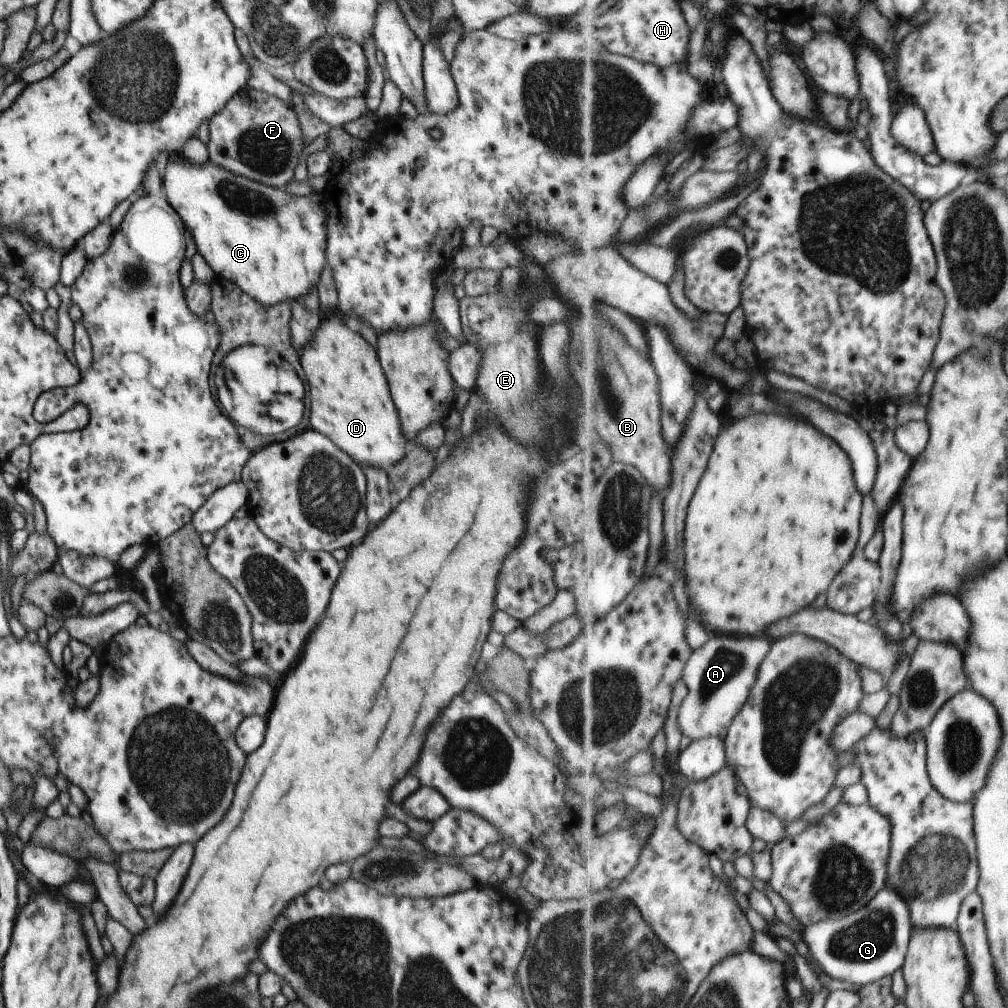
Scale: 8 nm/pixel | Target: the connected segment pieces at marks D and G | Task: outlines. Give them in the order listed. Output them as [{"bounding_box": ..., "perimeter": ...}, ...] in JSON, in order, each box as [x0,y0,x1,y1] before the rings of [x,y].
[{"bounding_box":[299,316,408,468],"perimeter":[[[321,316],[320,322],[311,336],[311,342],[299,352],[299,360],[309,386],[309,424],[315,432],[321,432],[339,450],[349,454],[359,466],[389,468],[403,458],[408,442],[402,435],[398,414],[389,396],[385,376],[379,368],[375,350],[353,330],[345,326],[345,319],[339,316]]]},{"bounding_box":[799,885,914,985],"perimeter":[[[887,885],[886,887],[883,887],[877,893],[877,896],[875,896],[875,898],[873,898],[873,900],[871,902],[869,902],[869,904],[867,904],[867,906],[865,906],[865,908],[862,908],[861,910],[858,910],[857,912],[854,912],[853,914],[849,914],[849,916],[846,916],[846,917],[843,917],[843,918],[840,918],[840,919],[824,920],[824,921],[816,922],[816,923],[807,925],[807,926],[805,926],[801,923],[799,923],[799,924],[803,926],[803,930],[802,930],[801,934],[799,935],[799,937],[805,942],[806,946],[808,947],[808,950],[809,950],[810,954],[813,956],[814,960],[816,960],[820,964],[820,966],[824,970],[824,972],[830,978],[845,980],[845,982],[851,982],[851,984],[860,984],[860,985],[866,985],[866,984],[881,980],[882,978],[885,978],[886,976],[891,976],[891,974],[895,974],[895,972],[897,972],[897,970],[899,970],[899,968],[902,968],[902,966],[905,964],[905,961],[906,961],[906,956],[907,956],[908,948],[909,948],[909,945],[910,945],[912,930],[913,930],[913,927],[914,927],[913,924],[912,924],[912,912],[911,912],[910,906],[908,905],[908,902],[905,900],[905,897],[899,891],[896,891],[893,887],[890,887],[889,885]]]}]

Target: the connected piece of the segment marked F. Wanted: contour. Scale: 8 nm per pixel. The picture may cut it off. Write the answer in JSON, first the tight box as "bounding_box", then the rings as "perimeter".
{"bounding_box":[208,87,304,189],"perimeter":[[[244,87],[208,121],[208,160],[233,174],[281,189],[291,181],[304,140],[292,107],[263,91]]]}

